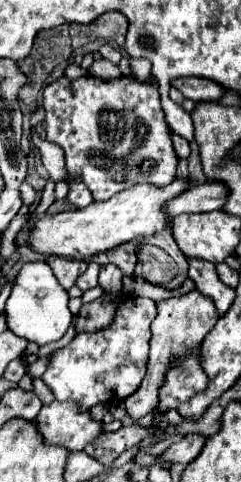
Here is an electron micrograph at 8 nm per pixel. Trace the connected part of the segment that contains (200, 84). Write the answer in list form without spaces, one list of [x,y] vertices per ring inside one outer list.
[[[179,77],[171,81],[171,87],[179,89],[187,99],[199,103],[199,101],[217,101],[225,91],[209,81],[209,79],[201,79],[201,77]]]

